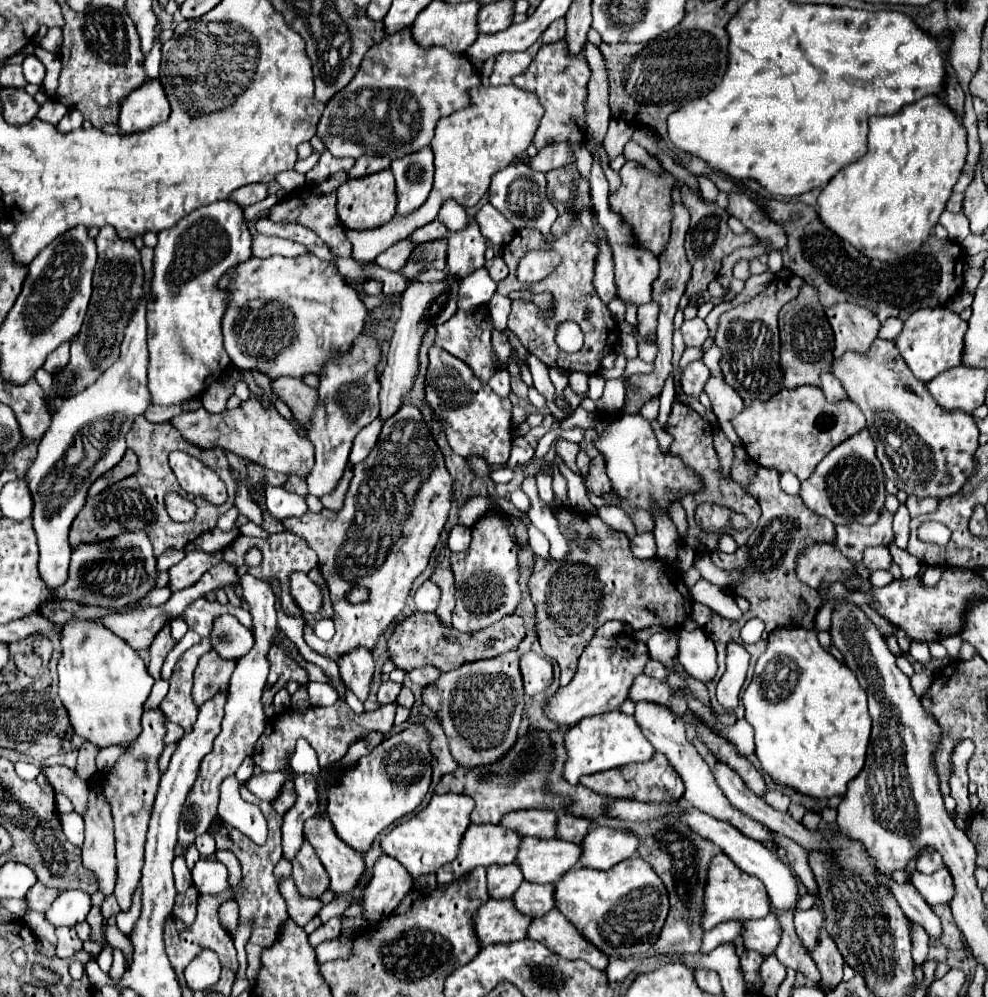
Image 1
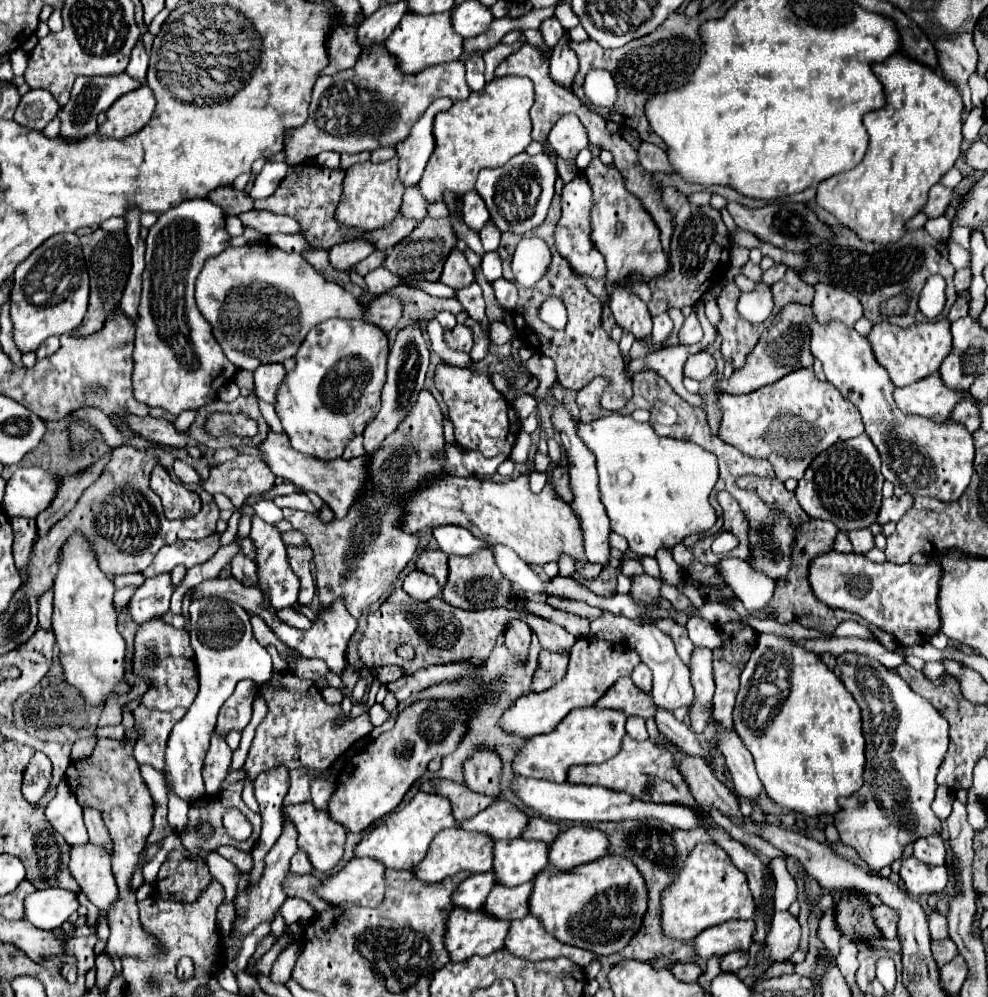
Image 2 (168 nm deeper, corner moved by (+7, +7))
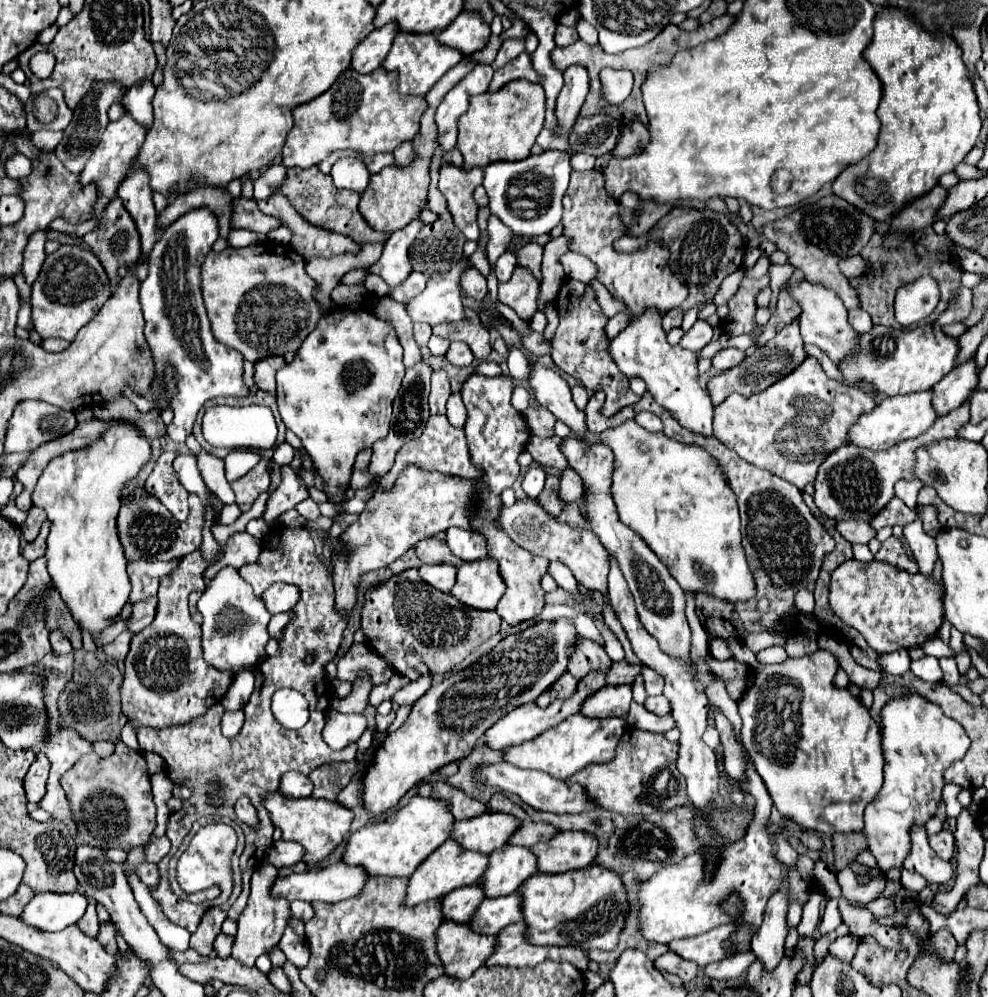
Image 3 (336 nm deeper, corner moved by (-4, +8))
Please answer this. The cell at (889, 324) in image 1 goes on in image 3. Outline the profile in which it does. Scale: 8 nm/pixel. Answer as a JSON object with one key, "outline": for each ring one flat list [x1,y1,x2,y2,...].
{"outline":[[851,309,851,311,849,311,849,323,851,323,851,327,853,327,855,331,859,331,859,333,865,333,865,331,869,331,869,329,873,327,871,317,869,317,863,309]]}

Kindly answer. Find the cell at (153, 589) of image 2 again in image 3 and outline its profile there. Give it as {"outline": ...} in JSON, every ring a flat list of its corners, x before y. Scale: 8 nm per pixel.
{"outline":[[157,597,151,599,143,599,139,603,133,605,133,613,131,613,131,621,127,625,127,629,135,635,141,629,145,629,153,619,155,619,155,611,157,611]]}

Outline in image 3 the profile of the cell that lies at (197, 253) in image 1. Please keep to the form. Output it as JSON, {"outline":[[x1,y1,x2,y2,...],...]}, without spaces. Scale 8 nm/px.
{"outline":[[199,207,195,211,189,211,187,215,181,215,175,223,171,223,165,229,165,233,155,243,155,247,149,255,149,261,147,261,149,275,141,283,141,291,139,291,141,307,143,307,143,315,145,315,145,323,147,323,145,337,151,347,153,361,155,361,155,383,151,385,153,399,159,399,159,395,163,395,165,369,171,367,175,373,177,393,171,397,171,409,175,413,175,419,167,427,167,433,177,443,185,443,187,435,193,429,195,417,197,417,199,409,205,405,205,401,215,399,215,397,229,397,229,395,231,397,247,397,249,395,249,387,245,387,245,383,243,383,243,355,227,345,221,345,213,337,211,323,207,319,207,311,203,305,201,265,203,265,203,259,207,257,207,253,213,249,213,243,217,241,217,237,219,237,219,223,217,223,215,215,211,215,211,211,207,211,207,207]]}

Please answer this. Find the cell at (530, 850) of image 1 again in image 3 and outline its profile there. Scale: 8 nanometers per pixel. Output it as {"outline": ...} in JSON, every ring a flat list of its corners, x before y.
{"outline":[[505,845,489,855,489,867,479,885,487,897,515,893,533,873,537,873,537,859,531,849]]}

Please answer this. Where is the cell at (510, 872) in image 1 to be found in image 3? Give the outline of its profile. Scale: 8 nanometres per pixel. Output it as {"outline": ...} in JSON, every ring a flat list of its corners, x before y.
{"outline":[[479,883,471,887,459,887,459,891,451,891,443,897,443,915,445,919,467,923,475,913,475,907,483,901,483,893,479,891]]}

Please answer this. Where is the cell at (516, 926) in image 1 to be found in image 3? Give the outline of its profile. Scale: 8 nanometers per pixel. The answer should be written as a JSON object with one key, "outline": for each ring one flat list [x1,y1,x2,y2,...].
{"outline":[[443,921,437,929,437,951,447,975,467,979,487,963,493,949,495,935,473,933,467,923]]}

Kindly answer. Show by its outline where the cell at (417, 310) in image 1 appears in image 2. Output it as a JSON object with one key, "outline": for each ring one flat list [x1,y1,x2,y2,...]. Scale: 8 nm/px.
{"outline":[[412,324,412,326,404,328,402,332,398,332,394,344,390,346,388,380,382,390,382,408,376,414,376,418,372,420,372,424,368,424,368,428,364,430,364,450,368,454,376,452,380,448,380,444,384,442,384,438,390,436,400,426,400,422,408,416,408,412,412,410,412,406,416,402,416,396,424,388,424,378,426,378,428,366,430,366,430,352,428,352,428,346,422,338,418,324]]}

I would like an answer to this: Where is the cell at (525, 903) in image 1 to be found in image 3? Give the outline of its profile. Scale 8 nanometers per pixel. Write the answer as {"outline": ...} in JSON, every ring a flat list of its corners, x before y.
{"outline":[[511,893,499,899,485,899,471,919,471,929,497,935,503,927,517,921,523,921,523,909,519,907,519,893]]}

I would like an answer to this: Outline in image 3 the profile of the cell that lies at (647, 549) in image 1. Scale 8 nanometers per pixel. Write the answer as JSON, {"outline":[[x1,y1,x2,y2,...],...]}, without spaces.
{"outline":[[635,419,599,435,615,455,611,495,619,519,659,555,685,591,707,591,737,603,755,595,753,575,741,549,739,511,723,469,703,447,651,433]]}

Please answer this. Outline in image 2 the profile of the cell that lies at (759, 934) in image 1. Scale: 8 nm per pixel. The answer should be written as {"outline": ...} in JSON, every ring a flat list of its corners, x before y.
{"outline":[[730,920,728,924,712,926,700,932,690,940,694,954,702,960,710,960,712,956,724,956,734,950,746,952,752,946,752,932,756,924,752,920]]}

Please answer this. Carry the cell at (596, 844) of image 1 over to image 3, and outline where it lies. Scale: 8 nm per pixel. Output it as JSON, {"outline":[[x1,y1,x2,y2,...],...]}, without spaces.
{"outline":[[561,831,551,841,531,847,541,873,563,873,595,863,599,839,591,831]]}

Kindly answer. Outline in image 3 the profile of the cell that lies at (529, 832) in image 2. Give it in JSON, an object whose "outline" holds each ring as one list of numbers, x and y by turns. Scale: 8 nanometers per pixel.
{"outline":[[523,821,519,825,519,829,515,831,515,835,509,839,509,843,513,845,525,845,525,847,533,847,535,843,541,841,549,841,557,835,559,831,551,825,551,823,535,823,535,821]]}

